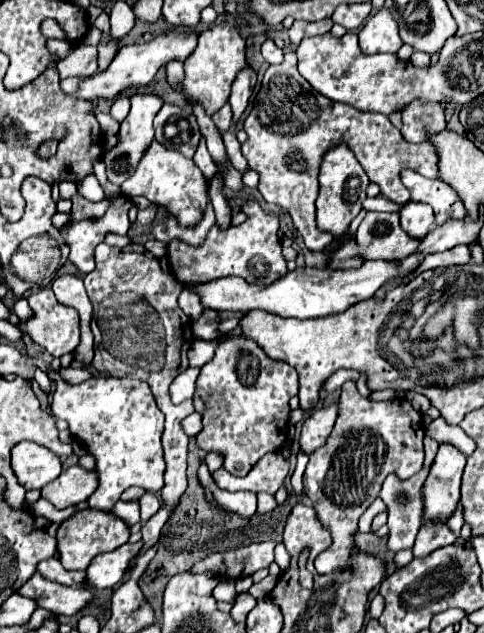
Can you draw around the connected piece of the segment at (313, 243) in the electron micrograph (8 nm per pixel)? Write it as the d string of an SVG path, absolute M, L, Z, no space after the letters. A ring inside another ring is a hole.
M291 50L285 52L285 60L281 64L267 68L263 82L261 82L261 90L255 96L253 110L245 118L243 128L249 136L247 142L243 144L243 156L247 158L249 168L259 174L261 196L267 202L279 204L283 210L289 212L295 228L299 230L299 234L301 234L301 238L309 250L325 250L333 242L331 234L321 234L315 226L315 200L317 200L317 192L319 192L319 180L317 178L319 178L319 166L321 166L327 150L331 150L339 144L347 144L351 148L351 152L355 154L355 158L359 160L359 164L365 168L369 180L379 184L381 194L385 198L389 198L391 202L397 202L397 204L407 202L407 190L399 178L401 170L409 168L409 170L419 172L421 176L427 176L427 178L439 176L439 172L437 172L439 170L439 154L431 142L419 142L419 144L407 142L403 138L403 134L389 122L387 116L359 112L347 104L339 104L339 102L325 98L323 94L313 90L313 86L297 72L297 56Z

